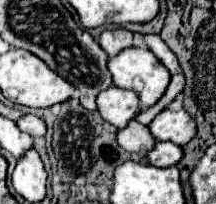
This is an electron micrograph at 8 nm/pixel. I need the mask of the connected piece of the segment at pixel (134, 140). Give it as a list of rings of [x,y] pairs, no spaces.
[[[130,121],[124,129],[118,129],[116,133],[116,139],[118,139],[118,145],[130,153],[148,153],[156,139],[152,137],[152,133],[148,131],[146,125],[140,125],[138,121]]]

